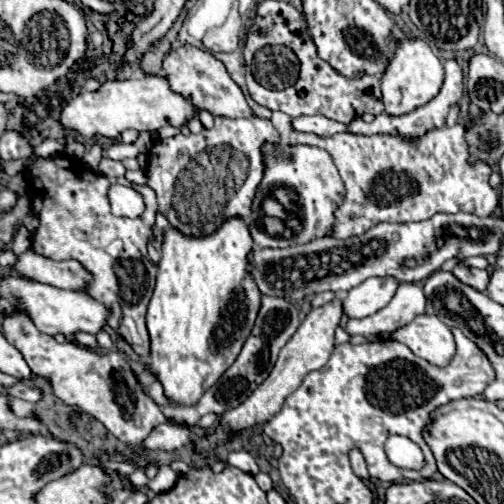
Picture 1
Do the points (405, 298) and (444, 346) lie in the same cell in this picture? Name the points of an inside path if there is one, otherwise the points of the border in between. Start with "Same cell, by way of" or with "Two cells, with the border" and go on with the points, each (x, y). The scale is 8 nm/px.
Two cells, with the border (391, 334), (396, 329), (407, 325), (417, 316), (426, 312)

